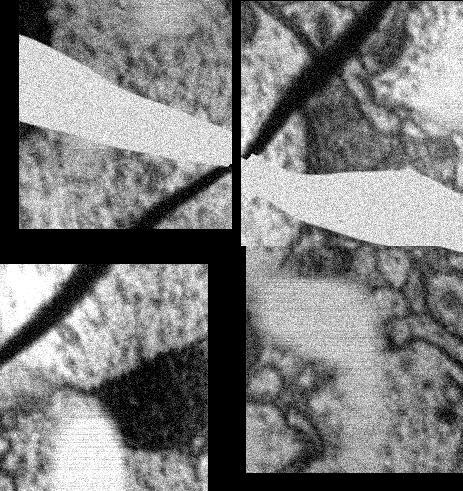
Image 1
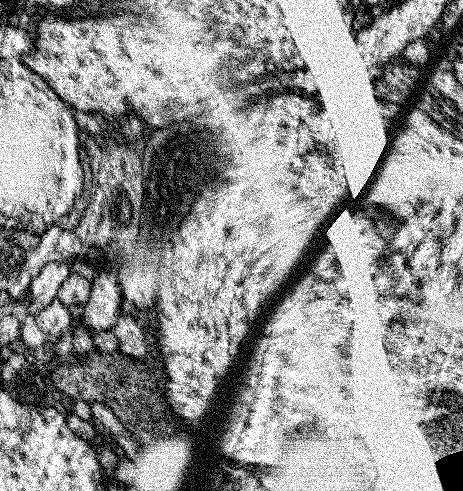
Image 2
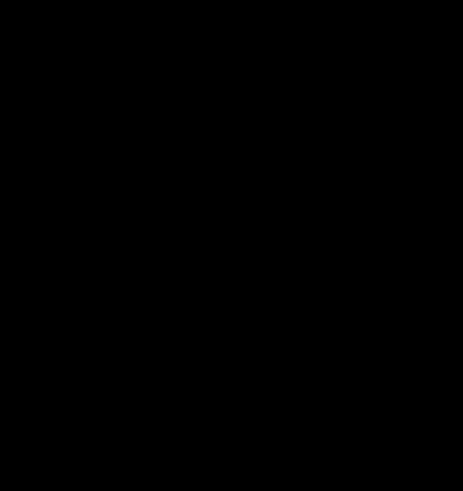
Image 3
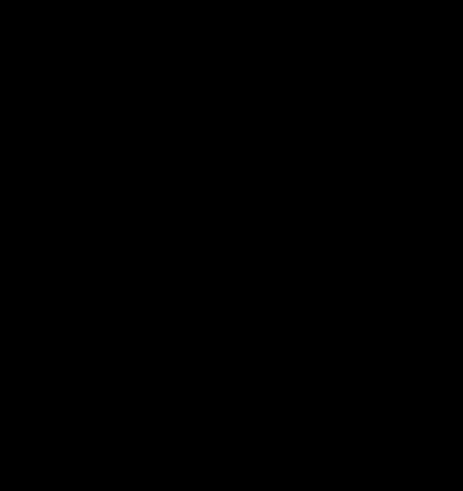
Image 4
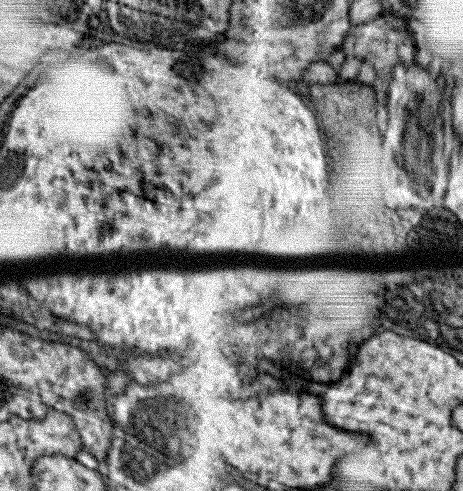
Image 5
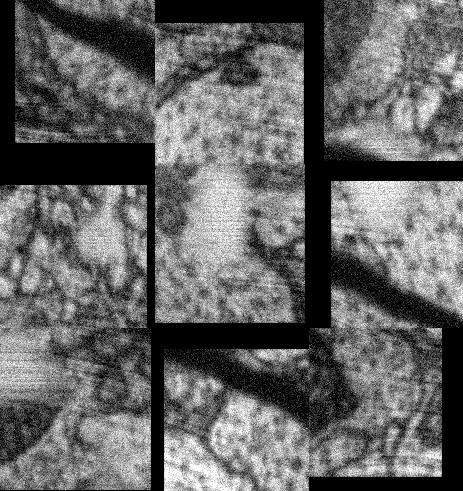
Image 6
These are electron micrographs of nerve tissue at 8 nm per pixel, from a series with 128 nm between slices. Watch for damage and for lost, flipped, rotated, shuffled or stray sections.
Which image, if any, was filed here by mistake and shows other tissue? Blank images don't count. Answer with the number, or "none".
none

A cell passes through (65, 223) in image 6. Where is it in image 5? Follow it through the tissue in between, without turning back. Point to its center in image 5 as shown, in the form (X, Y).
(365, 9)

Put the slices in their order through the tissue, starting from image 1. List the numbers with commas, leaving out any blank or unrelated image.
1, 2, 5, 6

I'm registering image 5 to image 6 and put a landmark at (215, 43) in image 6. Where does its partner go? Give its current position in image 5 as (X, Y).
(75, 42)

